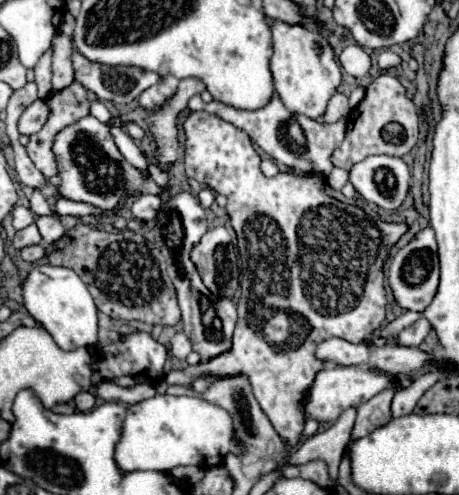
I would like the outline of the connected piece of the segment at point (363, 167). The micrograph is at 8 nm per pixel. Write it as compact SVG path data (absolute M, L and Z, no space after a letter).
M368 156L352 166L350 182L364 200L396 212L410 190L410 170L402 158Z

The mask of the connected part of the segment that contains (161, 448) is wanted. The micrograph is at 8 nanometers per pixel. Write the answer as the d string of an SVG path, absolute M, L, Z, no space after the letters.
M154 396L128 406L124 432L116 446L116 464L122 472L158 470L170 472L174 466L220 466L228 454L244 454L244 444L234 436L232 416L200 396Z

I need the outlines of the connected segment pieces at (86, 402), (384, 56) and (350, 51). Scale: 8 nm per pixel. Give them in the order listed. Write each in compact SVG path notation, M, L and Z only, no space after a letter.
M80 392L80 394L76 394L76 398L74 398L74 404L76 404L76 408L78 408L80 412L92 410L92 408L94 408L94 402L96 402L96 396L90 394L90 392Z
M384 50L380 56L378 56L378 66L382 70L392 70L392 68L400 68L402 64L402 58L390 50Z
M352 44L352 46L346 46L340 56L338 56L338 62L342 66L342 70L354 78L362 78L370 72L370 66L372 66L372 56L358 44Z

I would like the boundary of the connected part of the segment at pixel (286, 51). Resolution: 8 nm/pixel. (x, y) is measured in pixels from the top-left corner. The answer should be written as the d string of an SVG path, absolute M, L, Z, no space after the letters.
M274 22L272 40L274 40L274 54L270 60L270 70L274 76L276 94L282 98L284 106L290 112L308 116L312 120L320 118L326 112L330 96L342 82L342 72L328 40L318 32L308 32L306 28L288 26L284 22Z

